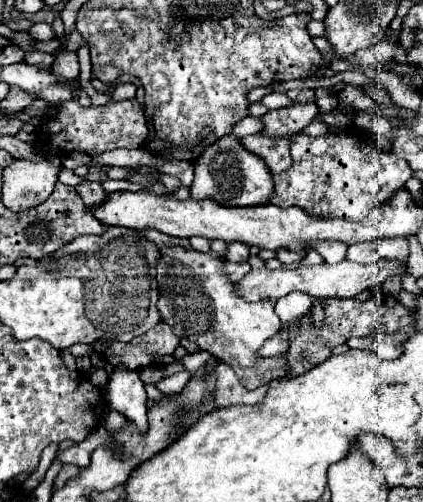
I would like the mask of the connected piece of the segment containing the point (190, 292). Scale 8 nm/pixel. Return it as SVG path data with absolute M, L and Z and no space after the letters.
M181 245L161 247L161 257L155 265L155 279L159 283L157 309L161 313L161 321L167 323L175 335L187 337L199 349L209 351L213 357L233 367L241 383L247 389L253 389L285 373L285 357L255 357L255 351L259 351L263 341L279 331L279 317L273 311L273 303L267 299L257 303L245 301L237 293L235 281L225 273L225 263L225 259L213 257L211 253L187 251Z

